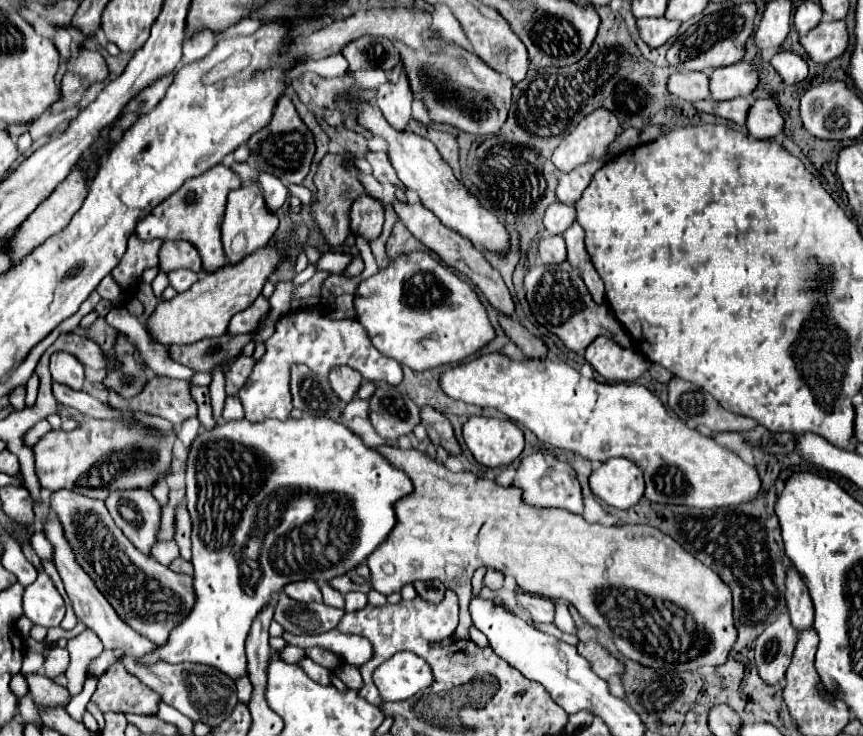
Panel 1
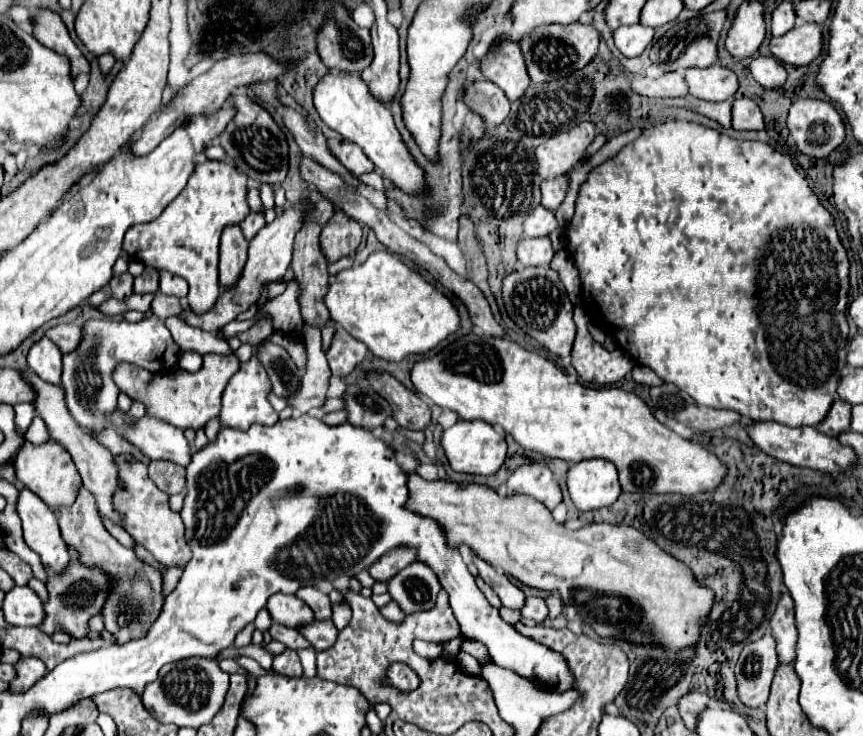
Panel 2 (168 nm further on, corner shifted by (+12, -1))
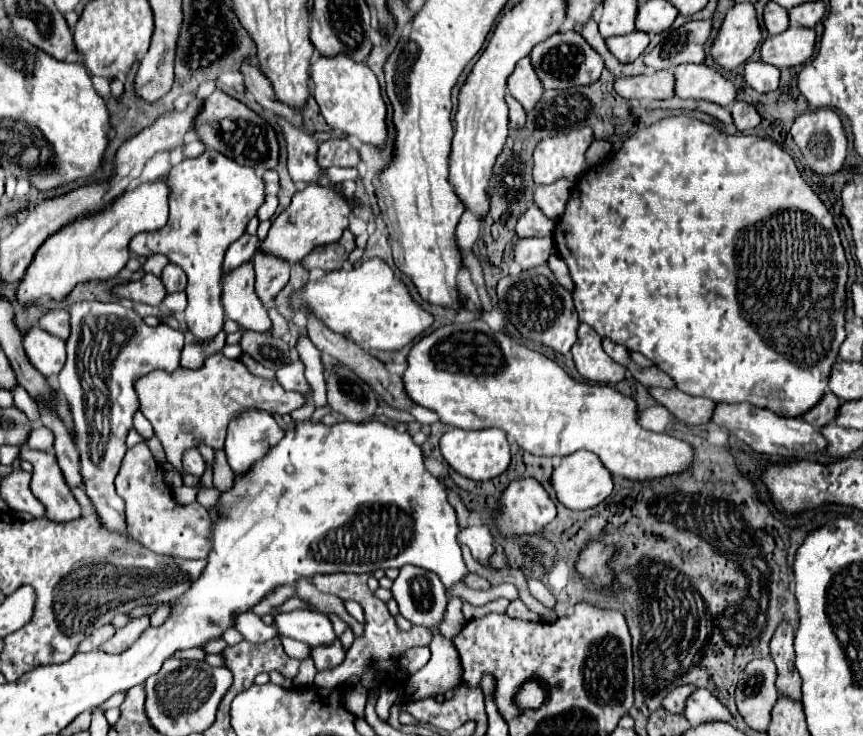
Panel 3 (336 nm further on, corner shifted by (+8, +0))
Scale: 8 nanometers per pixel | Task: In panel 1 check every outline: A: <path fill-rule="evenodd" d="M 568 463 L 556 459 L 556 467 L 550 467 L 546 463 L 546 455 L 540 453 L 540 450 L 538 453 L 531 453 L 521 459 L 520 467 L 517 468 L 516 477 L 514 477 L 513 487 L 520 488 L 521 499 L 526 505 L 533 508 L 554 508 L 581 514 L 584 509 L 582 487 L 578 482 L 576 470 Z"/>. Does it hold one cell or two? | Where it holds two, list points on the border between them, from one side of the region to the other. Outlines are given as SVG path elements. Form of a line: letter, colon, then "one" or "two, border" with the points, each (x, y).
A: one

